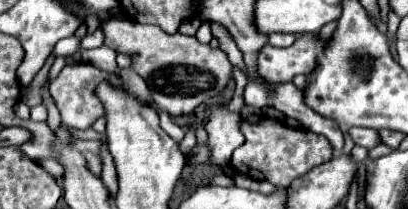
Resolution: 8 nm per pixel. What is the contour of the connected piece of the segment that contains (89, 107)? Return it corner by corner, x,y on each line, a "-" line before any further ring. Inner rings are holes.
75,63
75,65
63,67
63,71
59,73
59,77
49,85
49,91
51,91
51,97
57,103
57,109
61,113
61,121
65,125
87,129
95,119
99,119
99,117
105,115
101,101
93,95
93,87
97,83
101,83
101,81
111,81
113,85
121,85
119,77
101,71
95,65
91,65
91,63

